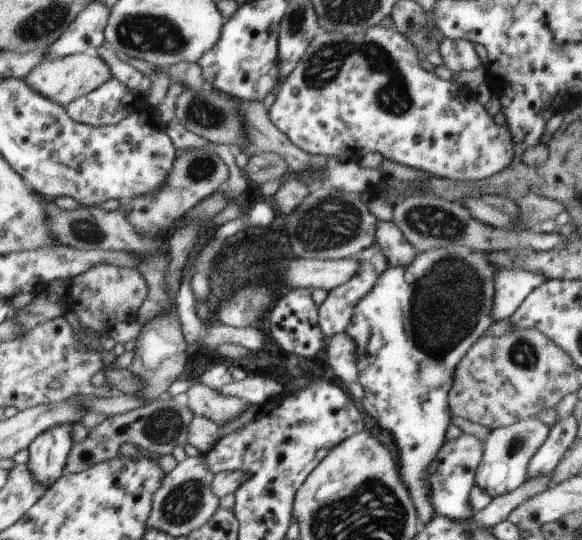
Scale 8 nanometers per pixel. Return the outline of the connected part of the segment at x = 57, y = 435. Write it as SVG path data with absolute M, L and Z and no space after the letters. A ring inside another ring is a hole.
M62 424L46 430L28 446L29 460L26 465L40 485L50 487L65 474L67 455L73 446L73 425Z

